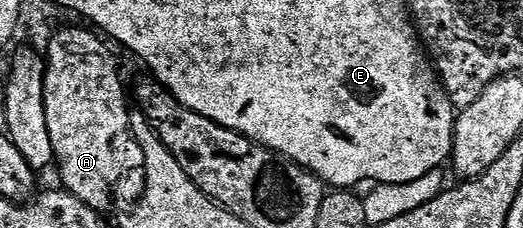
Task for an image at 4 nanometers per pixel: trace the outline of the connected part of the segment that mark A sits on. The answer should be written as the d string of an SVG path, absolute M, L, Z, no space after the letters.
M58 29L50 41L45 68L46 118L55 166L61 169L60 185L91 209L105 212L113 198L117 174L133 170L136 166L138 169L138 159L129 154L140 155L141 146L136 140L131 140L131 109L125 99L125 86L121 83L117 62L112 52L100 42L102 39L92 29L89 30Z

